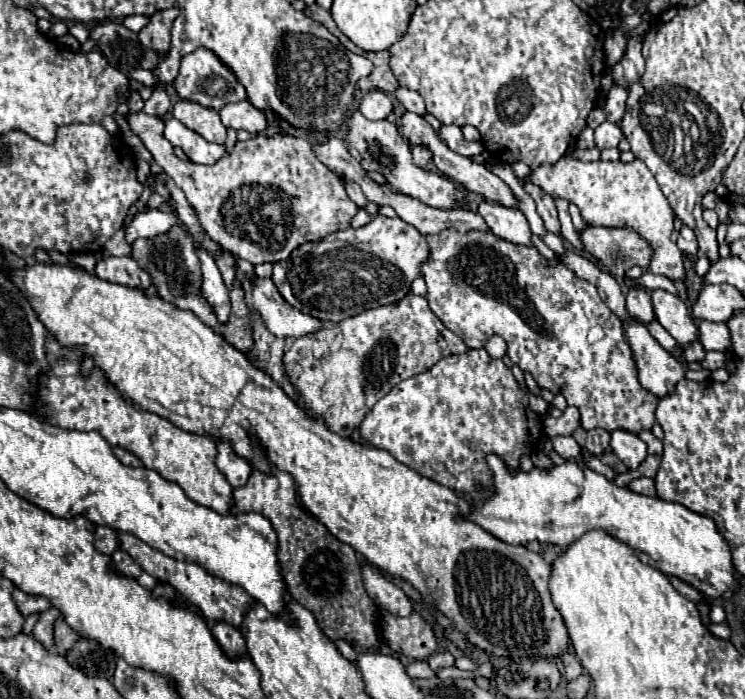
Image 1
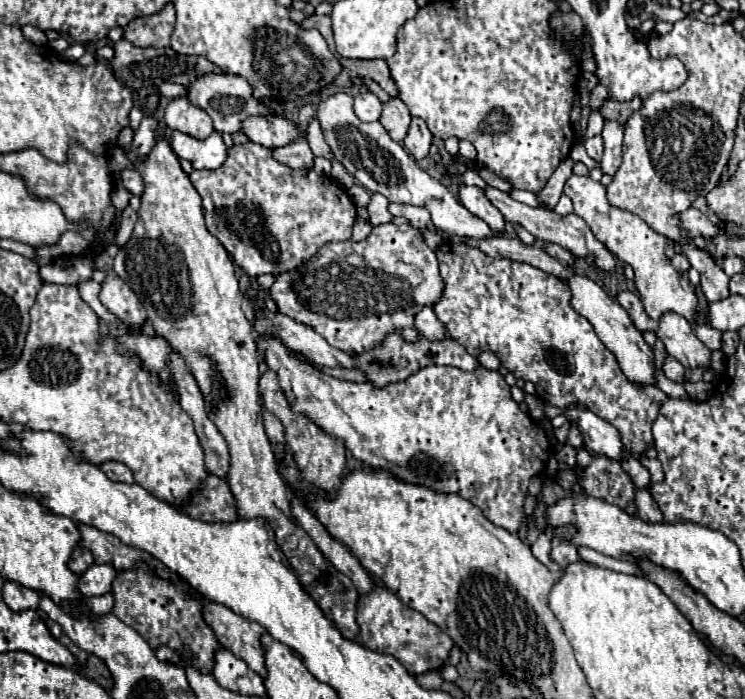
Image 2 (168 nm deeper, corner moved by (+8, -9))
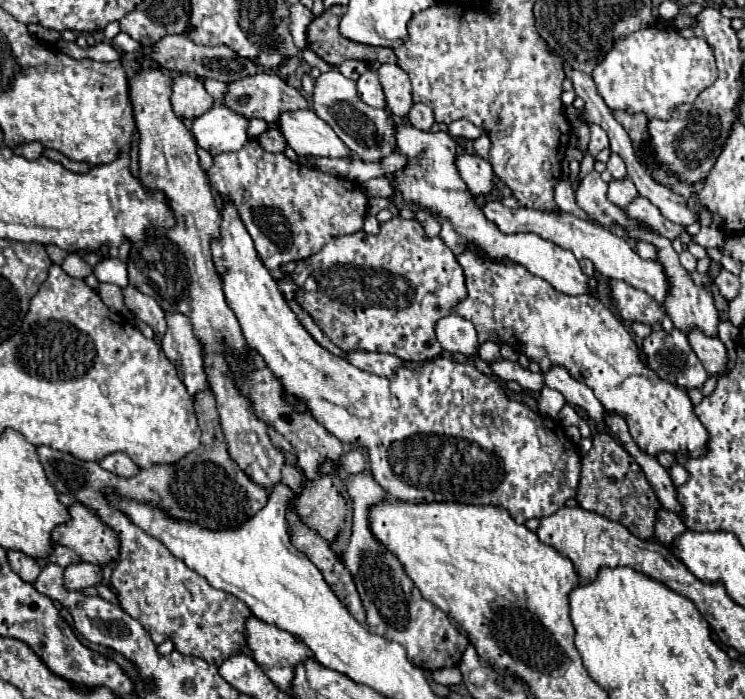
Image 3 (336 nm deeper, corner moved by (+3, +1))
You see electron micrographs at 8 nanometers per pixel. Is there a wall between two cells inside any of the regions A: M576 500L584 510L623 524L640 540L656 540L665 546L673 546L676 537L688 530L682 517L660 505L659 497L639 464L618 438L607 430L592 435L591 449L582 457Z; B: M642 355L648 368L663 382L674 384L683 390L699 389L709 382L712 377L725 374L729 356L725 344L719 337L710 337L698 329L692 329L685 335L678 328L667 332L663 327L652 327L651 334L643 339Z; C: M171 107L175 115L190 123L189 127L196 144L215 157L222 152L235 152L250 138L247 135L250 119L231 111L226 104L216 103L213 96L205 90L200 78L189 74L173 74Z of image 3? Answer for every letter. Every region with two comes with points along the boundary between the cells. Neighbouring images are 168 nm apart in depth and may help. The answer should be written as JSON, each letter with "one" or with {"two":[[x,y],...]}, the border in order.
{"A":{"two":[[661,506],[656,511],[653,539]]},"B":{"two":[[687,335],[686,338],[690,347],[711,377]]},"C":{"two":[[215,103],[202,114],[190,123]]}}

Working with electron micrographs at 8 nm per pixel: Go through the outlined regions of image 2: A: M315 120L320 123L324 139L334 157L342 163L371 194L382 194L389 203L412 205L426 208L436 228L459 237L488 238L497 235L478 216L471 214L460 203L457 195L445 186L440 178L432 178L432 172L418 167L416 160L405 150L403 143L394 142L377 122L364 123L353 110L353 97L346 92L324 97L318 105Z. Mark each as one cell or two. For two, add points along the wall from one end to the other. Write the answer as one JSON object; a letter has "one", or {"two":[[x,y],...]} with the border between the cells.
{"A":"one"}

